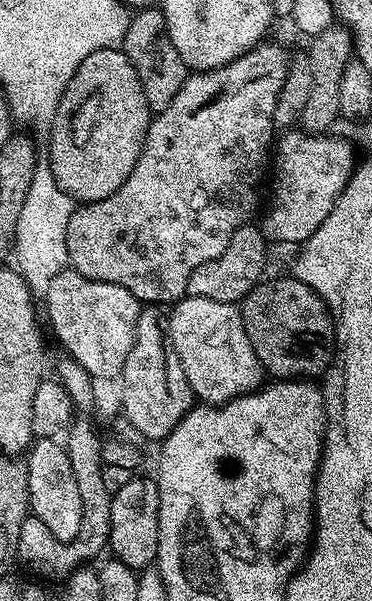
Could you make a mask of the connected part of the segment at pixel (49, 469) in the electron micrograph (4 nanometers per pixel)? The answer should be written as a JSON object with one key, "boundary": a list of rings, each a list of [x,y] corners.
{"boundary":[[[54,437],[39,438],[29,448],[24,462],[28,473],[29,514],[44,521],[44,526],[52,532],[52,537],[65,543],[72,541],[76,533],[80,533],[82,498],[80,485],[76,485],[76,473],[72,469],[72,461],[68,461],[65,446]]]}

